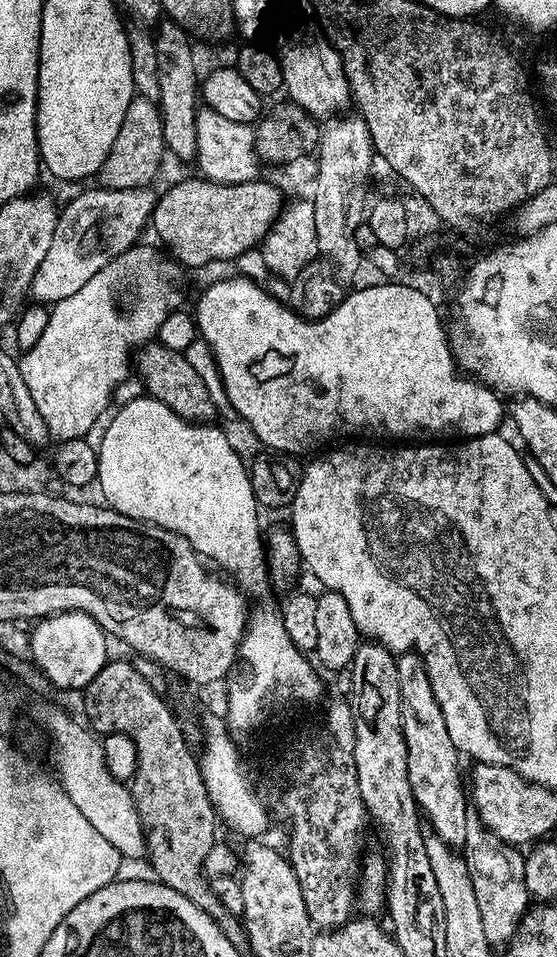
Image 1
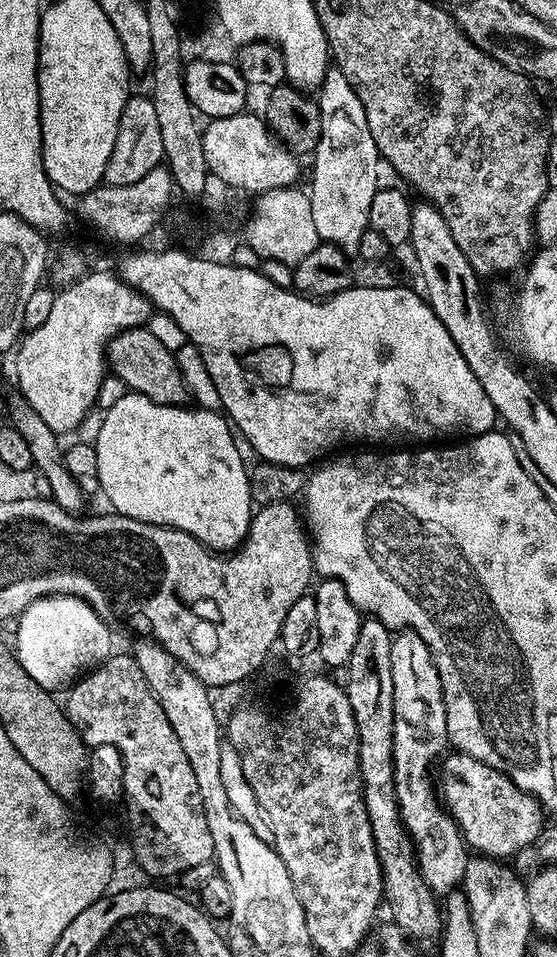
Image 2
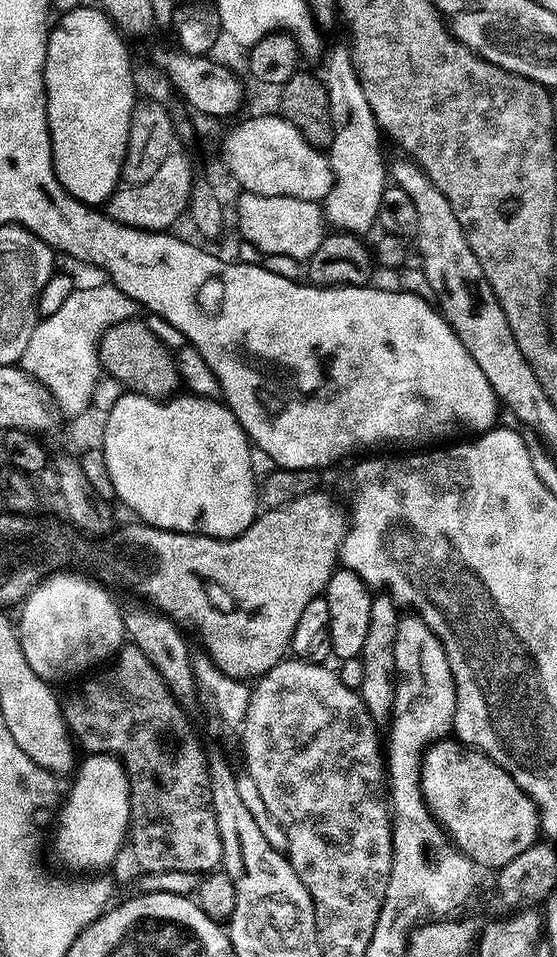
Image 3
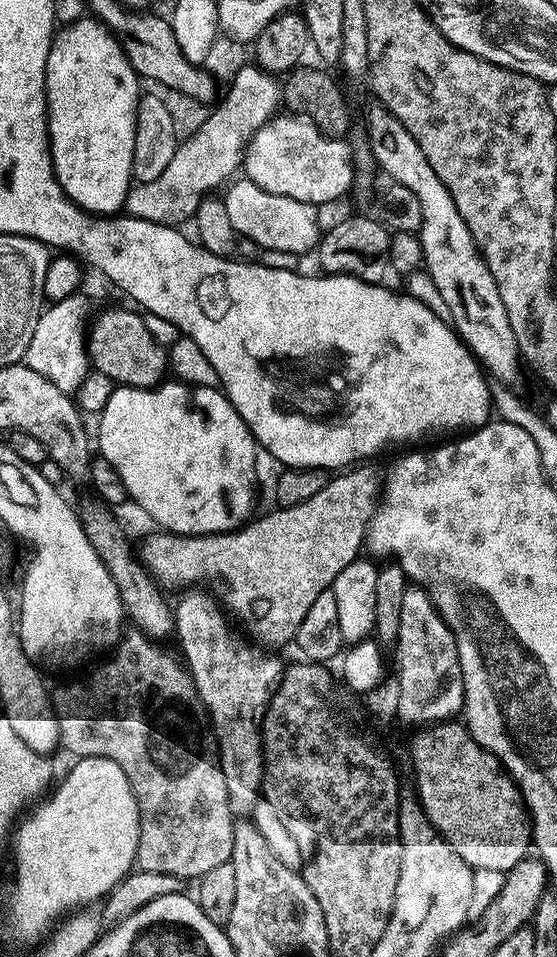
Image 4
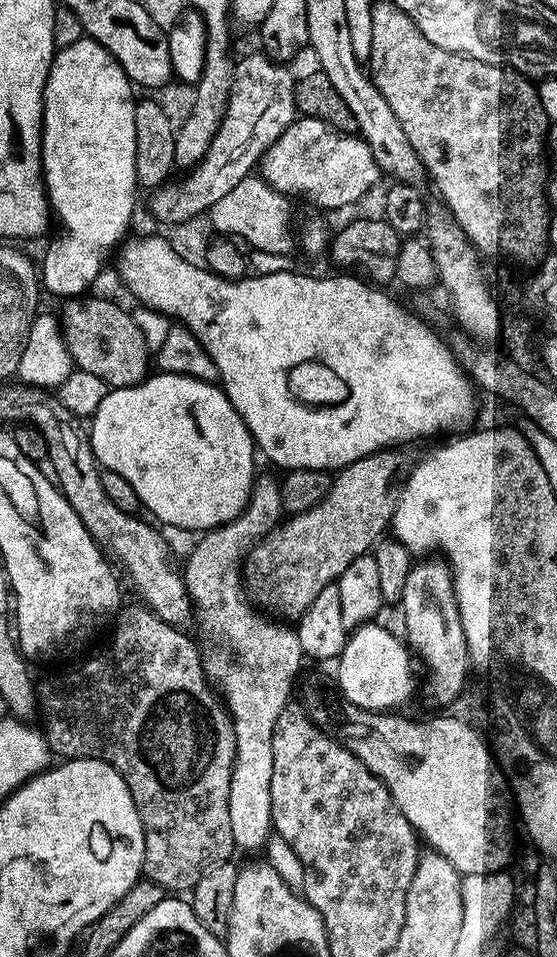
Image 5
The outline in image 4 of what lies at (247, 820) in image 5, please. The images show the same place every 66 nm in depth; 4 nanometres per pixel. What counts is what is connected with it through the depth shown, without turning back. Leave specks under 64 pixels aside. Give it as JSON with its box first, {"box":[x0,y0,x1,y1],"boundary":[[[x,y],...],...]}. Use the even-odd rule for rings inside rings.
{"box":[174,590,286,814],"boundary":[[[188,590],[181,596],[184,597],[174,604],[174,636],[180,639],[188,673],[216,733],[220,769],[228,787],[228,805],[233,813],[248,814],[262,796],[264,739],[260,729],[264,711],[272,701],[286,664],[276,656],[267,656],[263,647],[253,646],[243,635],[235,636],[228,625],[229,617],[222,611],[215,595],[207,596],[204,590]]]}

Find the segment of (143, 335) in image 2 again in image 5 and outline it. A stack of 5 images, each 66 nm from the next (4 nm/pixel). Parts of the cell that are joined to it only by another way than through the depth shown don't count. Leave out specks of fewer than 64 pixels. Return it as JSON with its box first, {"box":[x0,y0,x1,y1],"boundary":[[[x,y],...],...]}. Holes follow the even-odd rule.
{"box":[62,295,150,389],"boundary":[[[89,295],[85,300],[68,298],[63,301],[62,331],[73,365],[81,372],[89,372],[102,378],[102,382],[107,384],[109,389],[128,388],[131,384],[140,383],[150,372],[148,369],[150,349],[146,346],[146,340],[142,338],[142,330],[138,330],[135,315],[131,311],[127,312],[126,309],[119,308],[112,300],[99,300],[98,297],[91,296]]]}

